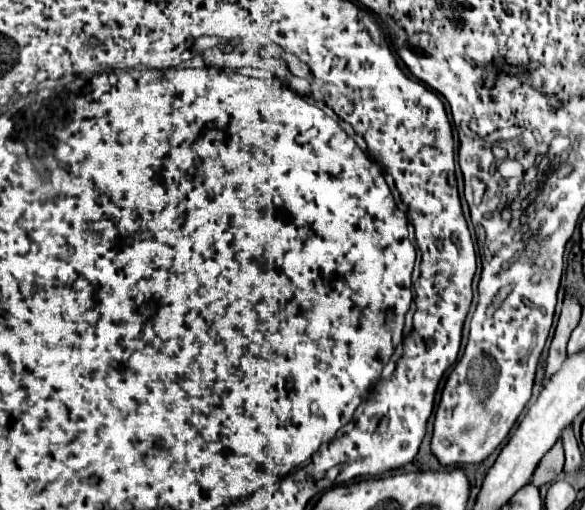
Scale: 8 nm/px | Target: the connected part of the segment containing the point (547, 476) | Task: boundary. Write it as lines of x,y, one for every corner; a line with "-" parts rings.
558,439
554,443
554,447
538,463
538,467
534,471
534,477
532,477
532,483
536,487
540,487
544,483
554,481
562,473
562,467
564,467
564,447
562,447
562,439

